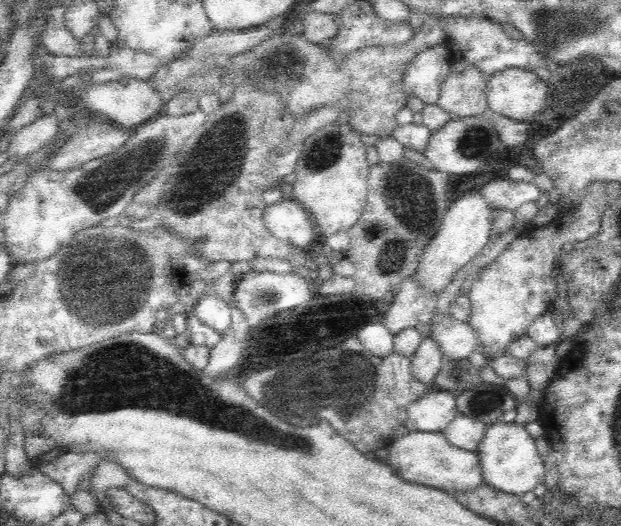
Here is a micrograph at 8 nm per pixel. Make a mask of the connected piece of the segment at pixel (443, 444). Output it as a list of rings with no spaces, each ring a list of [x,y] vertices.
[[[408,432],[390,440],[385,446],[388,448],[385,462],[406,482],[450,493],[473,490],[484,482],[477,453],[453,446],[443,432]]]

